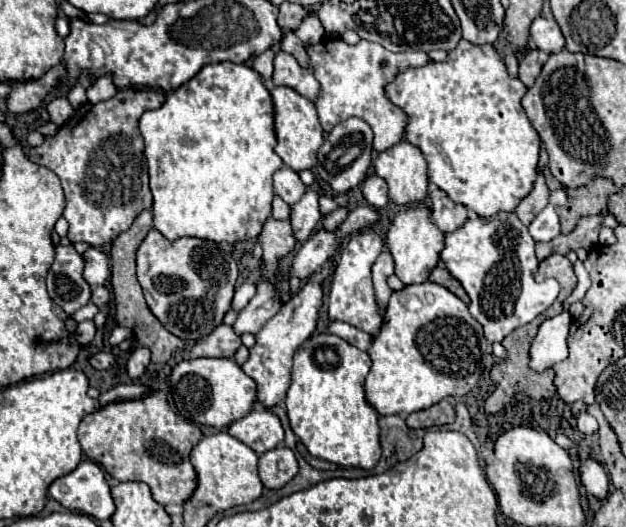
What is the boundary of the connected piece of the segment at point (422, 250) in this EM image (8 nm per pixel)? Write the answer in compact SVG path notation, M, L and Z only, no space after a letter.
M415 205L401 209L387 231L387 249L393 255L395 263L395 275L401 279L403 285L413 285L413 283L425 283L429 273L439 261L439 251L443 249L443 237L441 231L429 221L429 209Z

